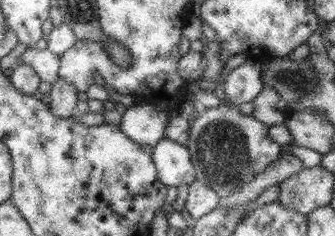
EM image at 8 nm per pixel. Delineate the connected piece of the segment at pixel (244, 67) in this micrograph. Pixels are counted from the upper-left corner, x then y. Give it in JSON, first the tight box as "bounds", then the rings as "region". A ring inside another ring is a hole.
{"bounds":[223,59,265,107],"region":[[[247,59],[223,79],[226,99],[235,107],[239,107],[241,103],[251,103],[265,87],[262,80],[262,64],[260,60]]]}

